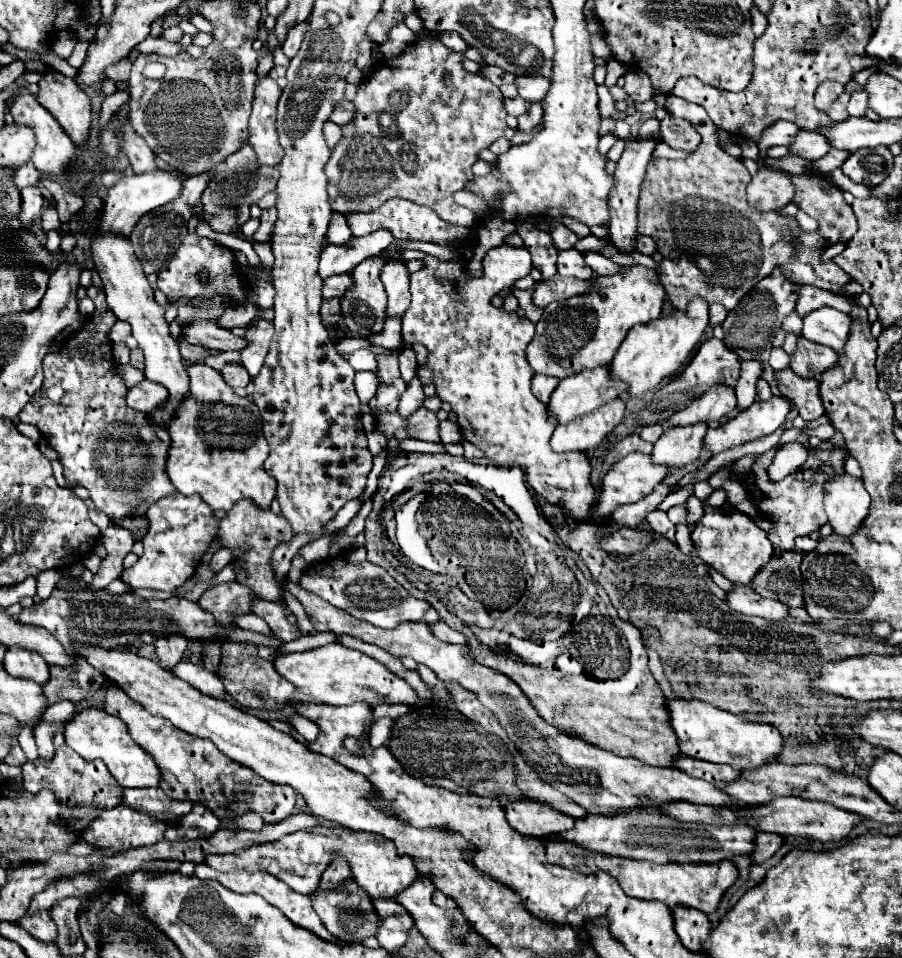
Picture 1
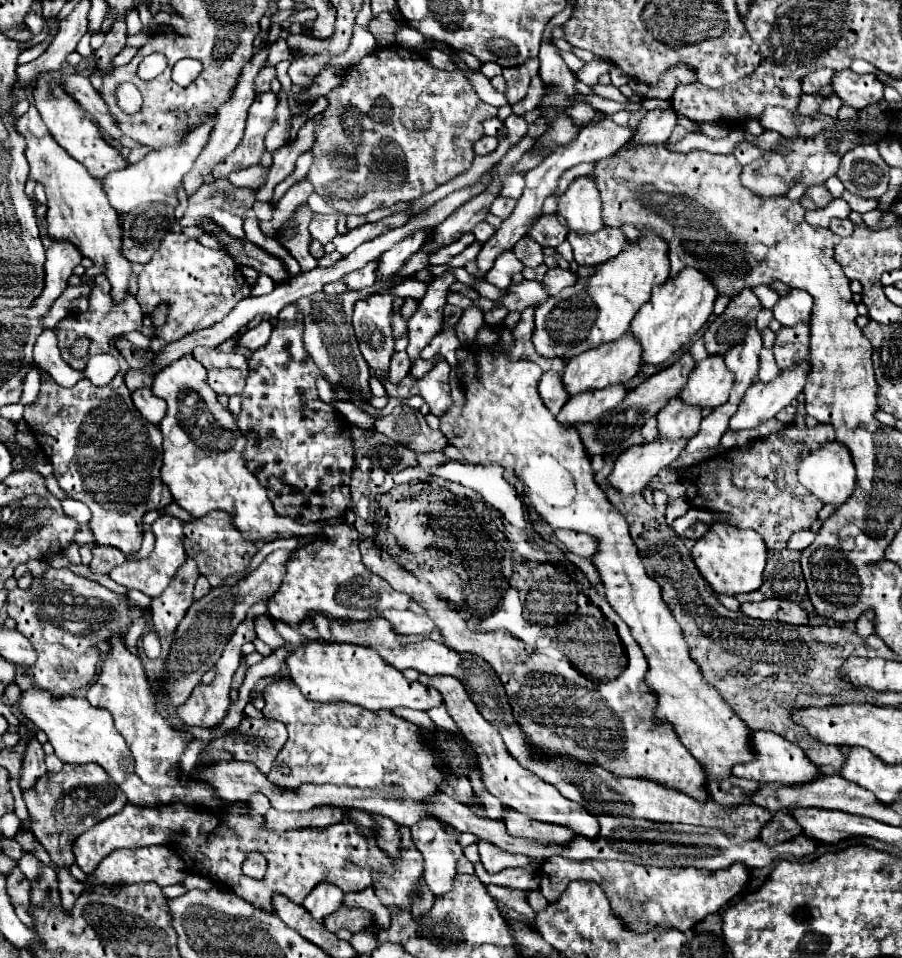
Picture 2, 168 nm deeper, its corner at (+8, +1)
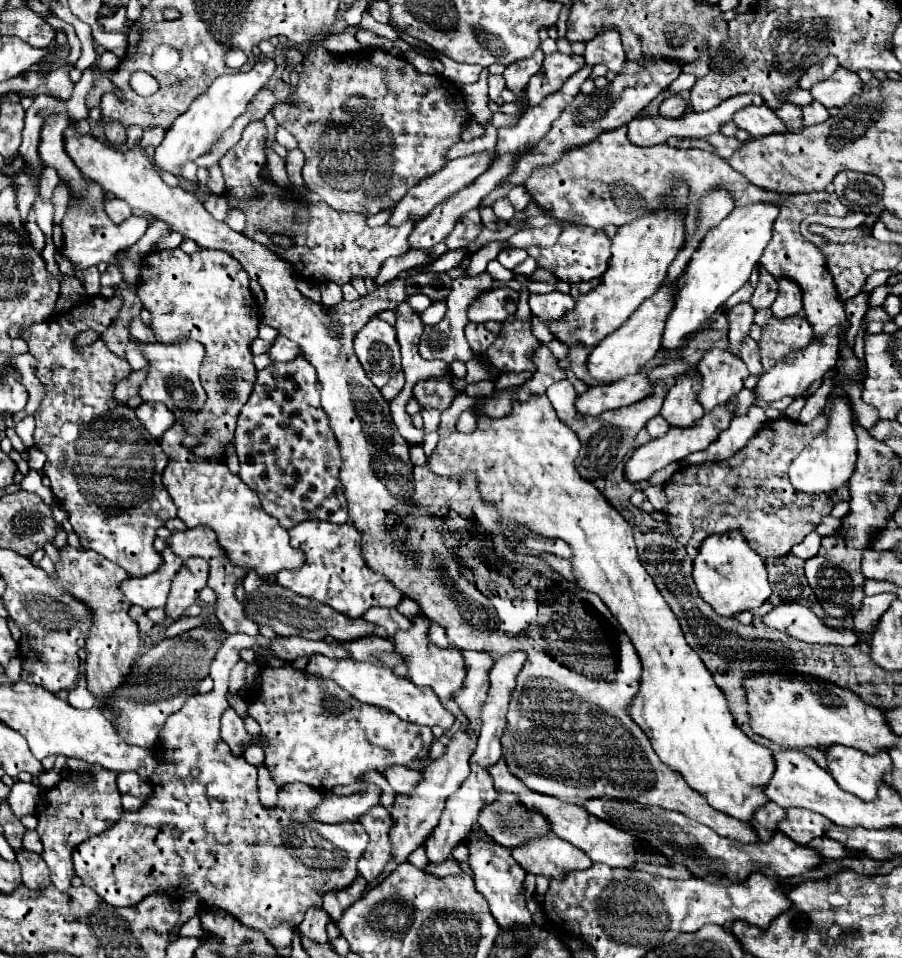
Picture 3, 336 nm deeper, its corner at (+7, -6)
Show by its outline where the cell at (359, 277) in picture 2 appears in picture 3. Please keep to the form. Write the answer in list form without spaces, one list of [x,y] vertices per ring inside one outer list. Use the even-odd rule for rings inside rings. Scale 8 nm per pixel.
[[[410,250],[398,258],[388,258],[382,266],[380,266],[380,272],[378,276],[374,278],[374,284],[382,284],[382,282],[388,282],[388,280],[394,280],[400,272],[406,272],[414,266],[424,266],[426,264],[426,258],[428,258],[428,252],[426,254],[412,254]]]

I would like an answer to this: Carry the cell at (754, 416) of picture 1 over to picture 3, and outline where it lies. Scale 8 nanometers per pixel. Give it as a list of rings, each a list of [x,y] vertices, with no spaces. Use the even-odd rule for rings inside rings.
[[[826,334],[824,342],[814,340],[806,350],[800,350],[798,354],[790,354],[786,362],[780,362],[776,368],[764,372],[754,388],[754,400],[764,400],[764,402],[774,402],[782,400],[786,396],[798,398],[804,396],[804,392],[816,382],[822,380],[826,372],[830,372],[836,366],[838,360],[838,334]]]

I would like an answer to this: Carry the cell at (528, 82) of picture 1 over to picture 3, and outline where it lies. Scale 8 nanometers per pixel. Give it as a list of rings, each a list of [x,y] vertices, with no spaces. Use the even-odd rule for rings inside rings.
[[[538,50],[534,54],[534,58],[526,58],[522,62],[516,62],[514,66],[508,66],[504,70],[504,80],[506,80],[506,88],[510,92],[514,92],[516,100],[512,104],[504,104],[500,110],[504,114],[516,114],[522,106],[522,100],[524,100],[524,90],[528,86],[528,80],[542,68],[542,60],[544,60],[544,54]]]

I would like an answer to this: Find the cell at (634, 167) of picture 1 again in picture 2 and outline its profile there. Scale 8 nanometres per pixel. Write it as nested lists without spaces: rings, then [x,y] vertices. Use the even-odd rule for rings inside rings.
[[[653,109],[637,125],[635,143],[667,143],[673,127],[677,125],[675,109]]]

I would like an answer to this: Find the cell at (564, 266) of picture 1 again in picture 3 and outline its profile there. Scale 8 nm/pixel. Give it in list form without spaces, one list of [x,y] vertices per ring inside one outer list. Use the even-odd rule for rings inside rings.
[[[562,292],[530,294],[530,308],[532,308],[532,314],[536,314],[544,322],[548,322],[552,318],[560,318],[566,310],[572,310],[574,298],[570,294],[562,294]]]

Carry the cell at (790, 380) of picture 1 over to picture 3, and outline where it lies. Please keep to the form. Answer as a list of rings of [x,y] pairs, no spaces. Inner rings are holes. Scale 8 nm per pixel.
[[[750,338],[750,342],[746,342],[746,346],[742,346],[742,360],[748,366],[750,374],[754,374],[754,376],[764,374],[764,368],[762,368],[762,362],[760,362],[760,348],[758,348],[756,340]]]

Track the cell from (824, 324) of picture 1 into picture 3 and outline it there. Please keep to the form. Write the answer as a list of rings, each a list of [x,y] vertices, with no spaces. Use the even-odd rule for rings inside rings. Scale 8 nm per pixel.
[[[782,280],[780,284],[780,292],[776,302],[772,304],[772,312],[778,320],[786,320],[792,318],[796,314],[802,314],[802,290],[790,282],[790,280]]]

